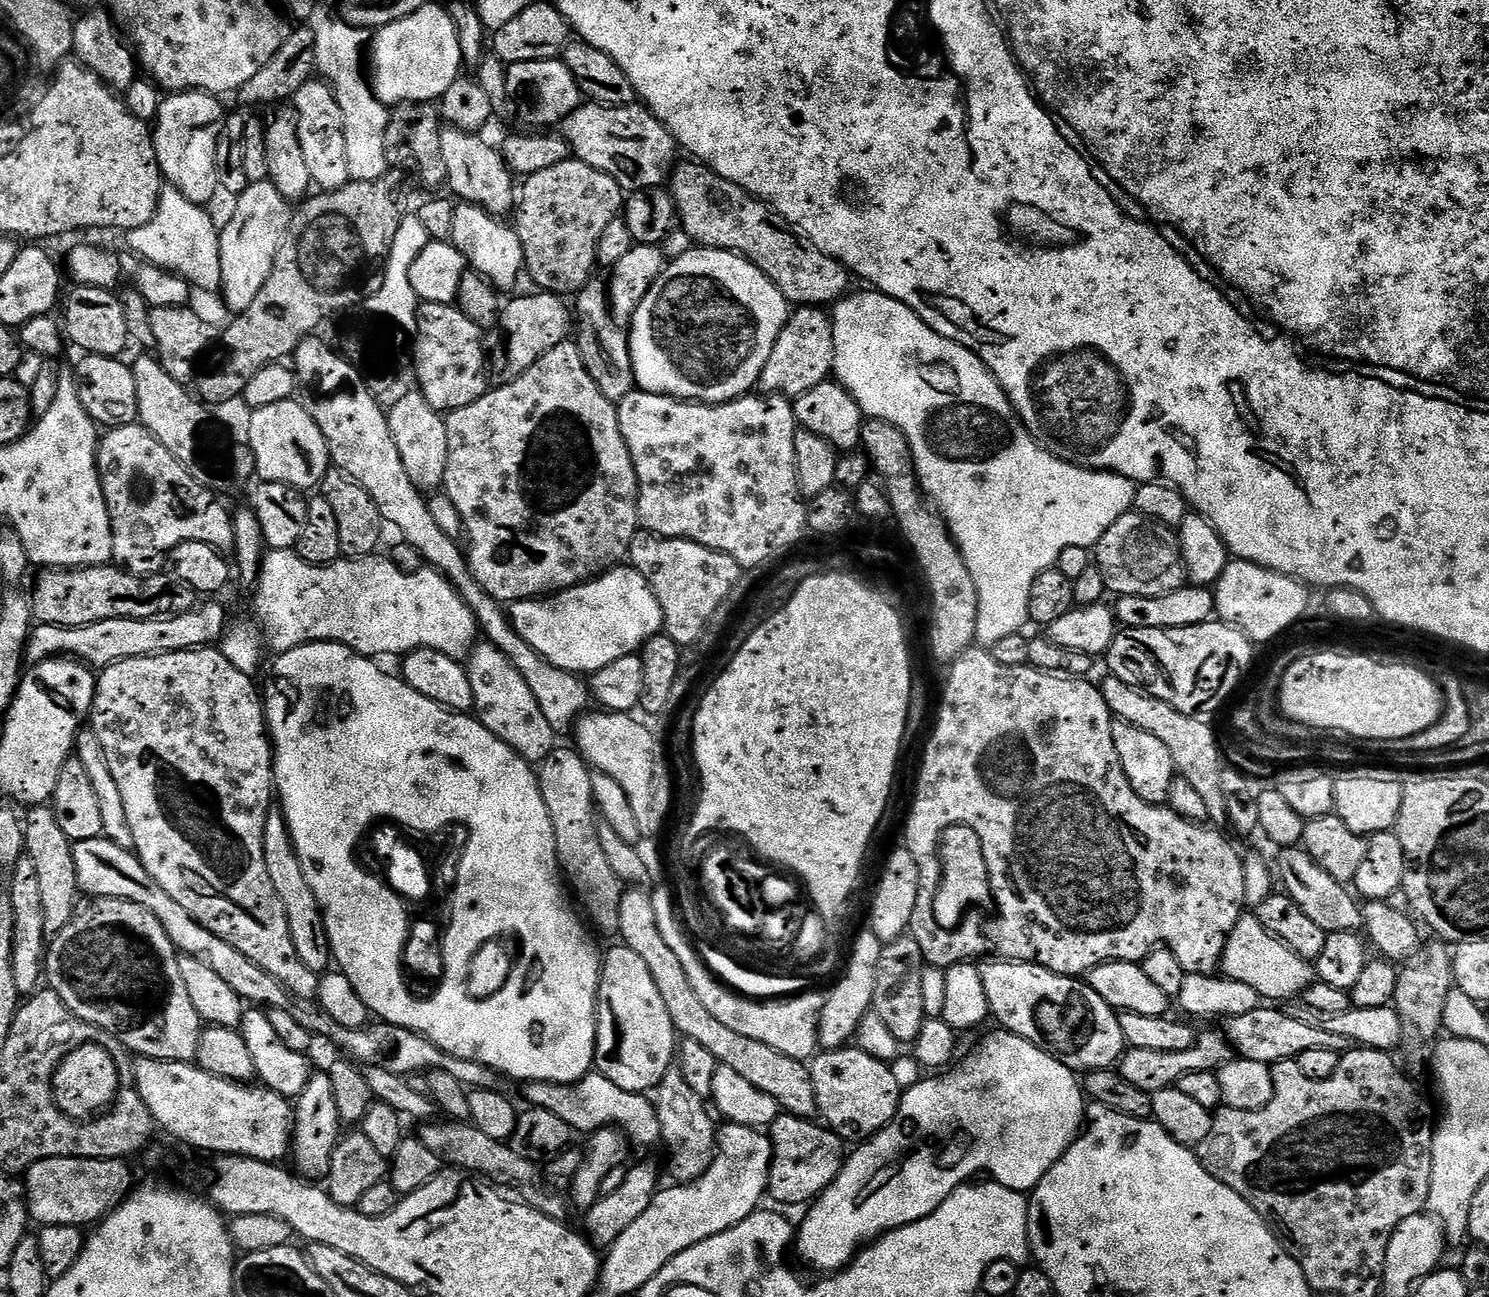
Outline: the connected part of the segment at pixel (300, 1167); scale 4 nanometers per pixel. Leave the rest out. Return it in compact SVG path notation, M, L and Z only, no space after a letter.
M320 1070L306 1082L302 1094L294 1100L294 1123L292 1125L292 1143L290 1145L290 1160L296 1163L295 1171L301 1177L316 1182L327 1177L330 1162L337 1144L342 1139L342 1121L338 1114L338 1105L334 1099L334 1089L330 1083L327 1071Z

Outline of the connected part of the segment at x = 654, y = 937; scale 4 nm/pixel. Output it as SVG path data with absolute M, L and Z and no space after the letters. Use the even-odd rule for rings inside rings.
M644 886L625 887L622 894L622 914L620 915L619 939L622 938L623 947L634 950L642 962L646 962L646 970L650 970L650 978L654 978L654 986L658 986L658 995L670 1013L670 1022L676 1027L677 1033L685 1040L698 1042L705 1050L714 1054L717 1065L730 1066L746 1082L758 1086L758 1090L766 1090L774 1102L789 1116L801 1116L803 1120L811 1120L817 1115L816 1095L812 1081L811 1067L805 1061L795 1060L778 1050L774 1046L766 1046L766 1042L758 1042L755 1038L746 1038L730 1026L718 1022L702 1001L698 994L694 994L694 985L686 975L681 960L666 946L662 933L658 930L658 921L654 919L654 902L652 892Z

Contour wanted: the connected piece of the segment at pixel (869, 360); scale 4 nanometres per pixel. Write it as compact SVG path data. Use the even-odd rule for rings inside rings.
M875 290L856 292L845 295L831 305L832 329L834 330L834 366L832 367L835 379L852 395L854 402L858 402L869 420L890 422L906 438L912 451L912 461L916 467L916 476L920 479L920 487L927 499L938 509L941 518L948 524L960 553L964 556L966 566L970 570L970 578L974 578L974 586L978 594L978 622L976 623L976 644L990 646L1007 638L1009 634L1021 631L1029 623L1028 607L1030 606L1030 586L1034 586L1034 578L1042 570L1053 567L1059 555L1068 546L1080 546L1091 549L1128 512L1133 511L1136 502L1137 485L1120 476L1117 472L1098 472L1091 468L1080 468L1077 464L1066 462L1054 453L1046 451L1035 438L1028 433L1026 427L1016 415L1010 398L1002 390L1002 386L994 378L994 374L985 364L978 359L966 346L938 334L910 306L890 298L886 294Z

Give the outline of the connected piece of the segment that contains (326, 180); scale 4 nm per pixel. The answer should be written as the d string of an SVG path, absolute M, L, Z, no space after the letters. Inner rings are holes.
M311 78L290 100L298 116L298 142L302 142L302 155L310 169L310 178L317 189L333 192L346 186L351 180L350 166L346 163L346 134L342 122L342 110L338 110L338 98L332 93L332 85L319 78Z

